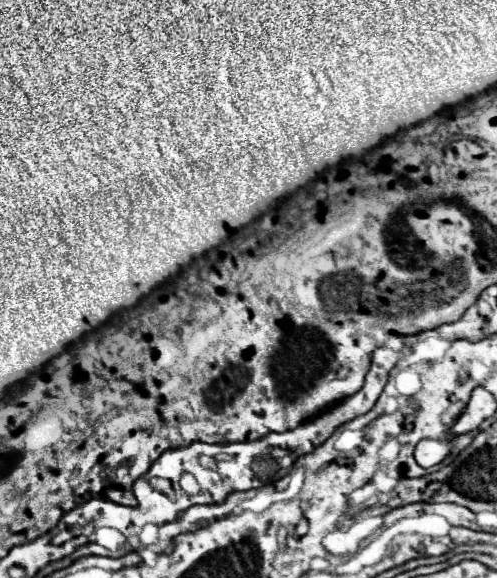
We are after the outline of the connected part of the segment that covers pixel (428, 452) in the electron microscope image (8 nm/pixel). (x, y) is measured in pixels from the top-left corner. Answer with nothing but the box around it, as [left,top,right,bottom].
[415,439,451,469]

